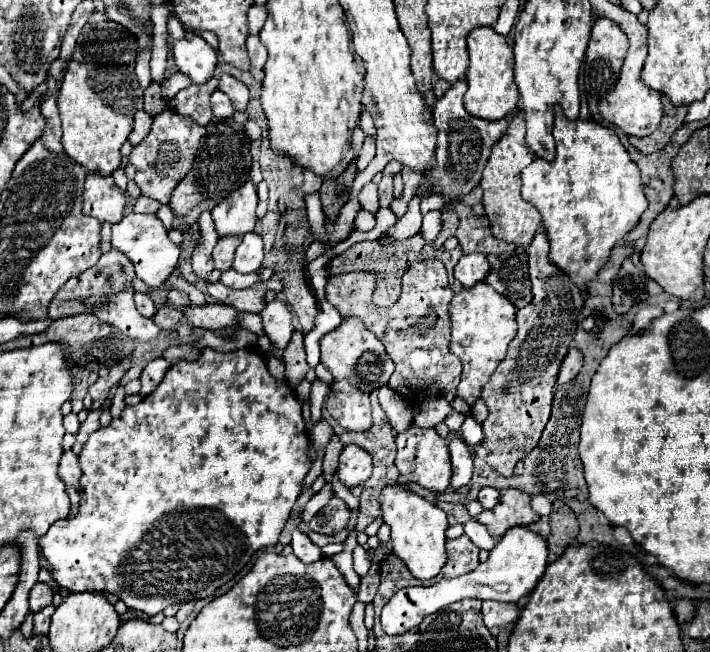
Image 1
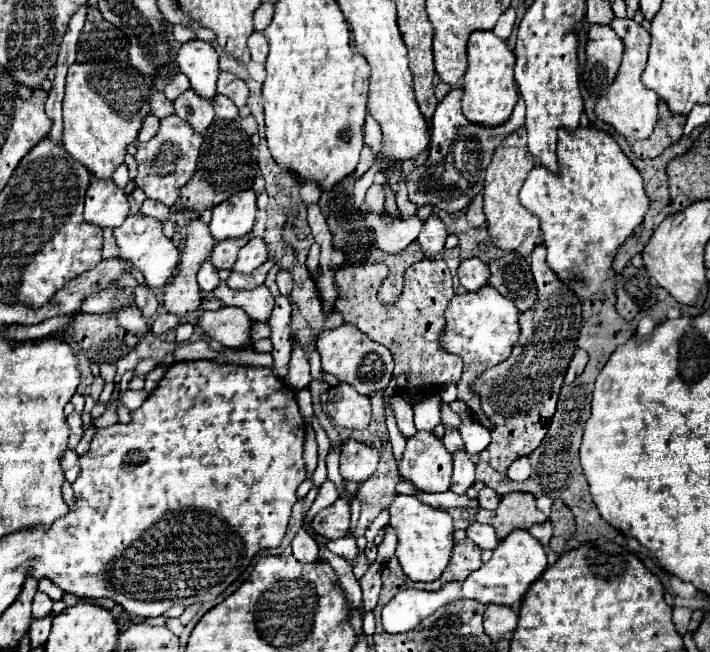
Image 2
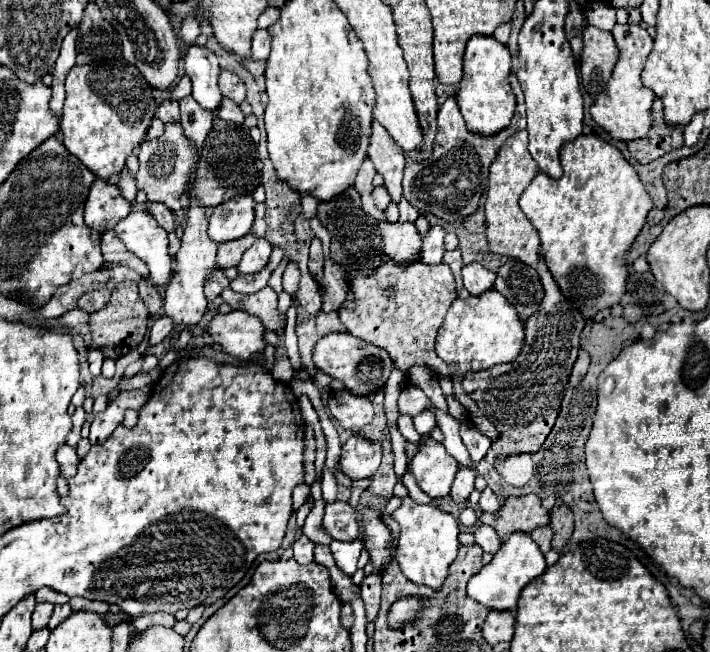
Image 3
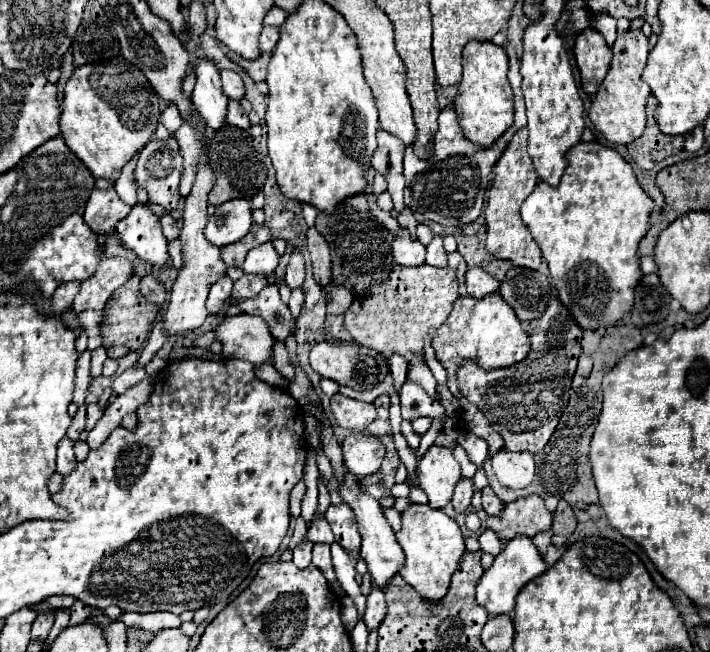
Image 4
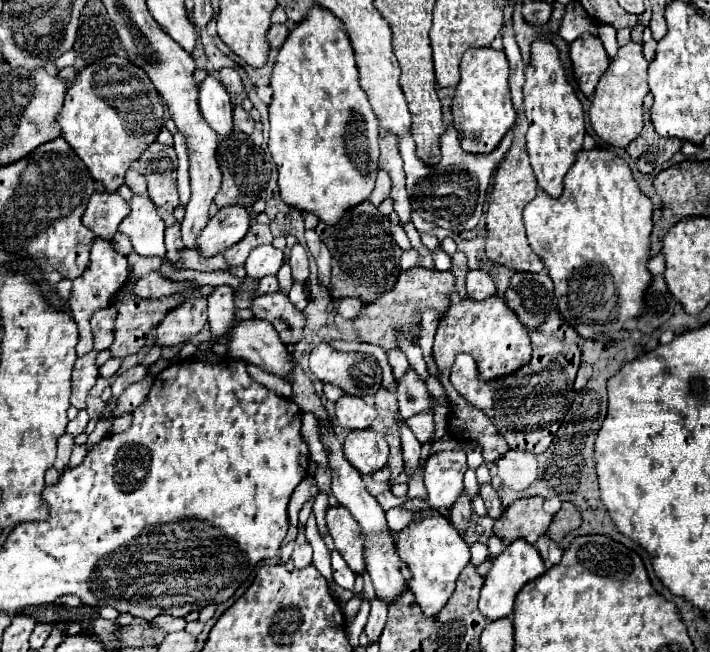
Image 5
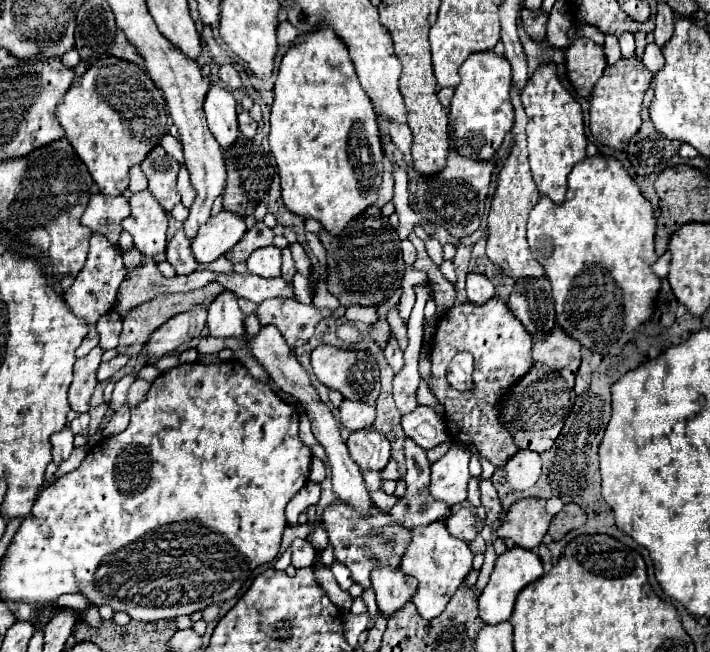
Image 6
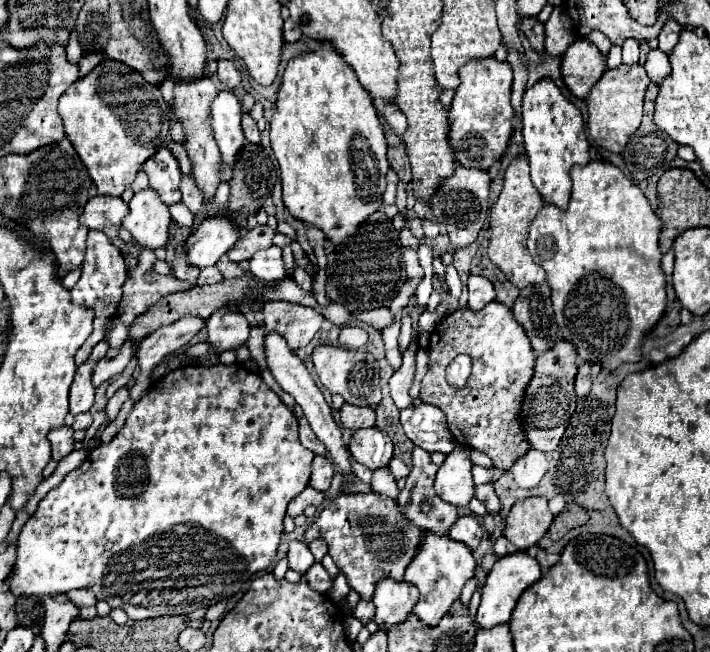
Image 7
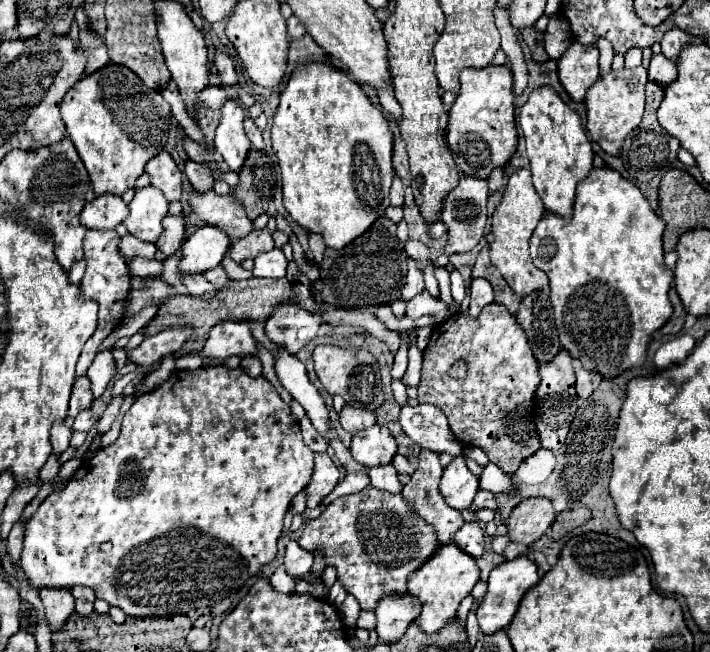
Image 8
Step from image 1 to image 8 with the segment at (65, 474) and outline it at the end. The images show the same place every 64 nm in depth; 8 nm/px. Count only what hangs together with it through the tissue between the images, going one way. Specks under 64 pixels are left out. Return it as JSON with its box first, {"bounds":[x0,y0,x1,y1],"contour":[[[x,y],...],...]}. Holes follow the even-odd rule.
{"bounds":[50,420,72,456],"contour":[[[62,420],[52,424],[50,442],[52,442],[52,448],[54,448],[56,456],[60,456],[70,446],[70,438],[72,438],[72,428],[68,428]]]}

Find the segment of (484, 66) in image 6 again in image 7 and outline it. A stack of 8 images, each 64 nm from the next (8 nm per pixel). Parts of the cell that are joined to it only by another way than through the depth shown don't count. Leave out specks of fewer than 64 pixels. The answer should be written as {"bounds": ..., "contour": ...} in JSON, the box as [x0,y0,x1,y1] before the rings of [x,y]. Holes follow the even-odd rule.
{"bounds":[450,56,514,170],"contour":[[[494,56],[484,60],[470,60],[460,68],[460,86],[454,94],[450,106],[450,146],[456,160],[462,166],[488,170],[494,160],[498,160],[510,140],[514,110],[510,106],[510,86],[512,86],[512,66],[500,62]]]}

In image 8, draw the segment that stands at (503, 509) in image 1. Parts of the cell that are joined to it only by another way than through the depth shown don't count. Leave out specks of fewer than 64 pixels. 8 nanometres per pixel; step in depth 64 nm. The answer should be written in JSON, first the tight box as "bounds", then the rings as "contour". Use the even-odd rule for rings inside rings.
{"bounds":[508,498,556,546],"contour":[[[526,498],[508,518],[508,538],[516,544],[530,546],[544,536],[554,518],[556,512],[548,498]]]}

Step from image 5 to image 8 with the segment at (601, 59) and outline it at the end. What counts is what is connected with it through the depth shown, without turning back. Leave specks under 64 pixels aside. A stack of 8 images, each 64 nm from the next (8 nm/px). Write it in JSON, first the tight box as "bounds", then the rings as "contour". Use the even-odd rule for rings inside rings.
{"bounds":[558,42,600,102],"contour":[[[572,42],[558,60],[558,76],[570,98],[582,102],[586,90],[600,78],[598,48],[594,44],[584,46]]]}

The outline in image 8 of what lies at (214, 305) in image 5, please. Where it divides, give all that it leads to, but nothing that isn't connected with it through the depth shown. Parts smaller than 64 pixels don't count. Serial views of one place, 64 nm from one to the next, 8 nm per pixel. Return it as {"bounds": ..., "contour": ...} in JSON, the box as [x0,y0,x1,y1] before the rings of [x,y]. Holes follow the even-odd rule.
{"bounds":[202,320,256,360],"contour":[[[224,320],[210,328],[210,336],[202,348],[202,356],[224,360],[228,356],[252,356],[256,352],[254,336],[246,320]]]}

